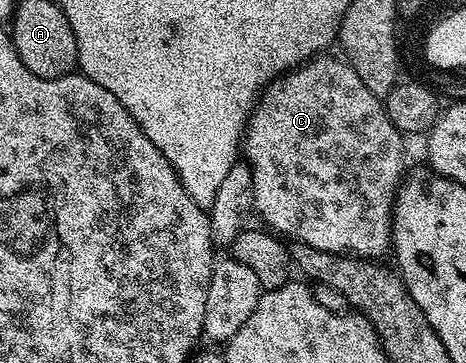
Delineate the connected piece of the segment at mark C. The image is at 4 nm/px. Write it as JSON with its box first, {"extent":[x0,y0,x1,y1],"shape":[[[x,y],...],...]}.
{"extent":[243,56,407,260],"shape":[[[314,56],[308,62],[303,62],[295,69],[288,70],[287,73],[274,78],[261,91],[261,96],[256,106],[253,107],[252,114],[249,115],[249,122],[245,126],[243,135],[243,158],[249,163],[249,171],[253,177],[253,210],[266,222],[262,223],[282,239],[294,238],[292,240],[294,243],[332,254],[343,254],[366,260],[381,260],[384,259],[384,254],[388,255],[391,250],[393,204],[397,201],[397,191],[400,190],[407,174],[405,146],[401,143],[403,135],[395,128],[395,124],[391,124],[382,99],[376,98],[367,88],[367,84],[359,80],[359,72],[355,72],[355,68],[351,68],[349,63],[340,57],[337,57],[338,59],[325,57],[329,56]]]}

